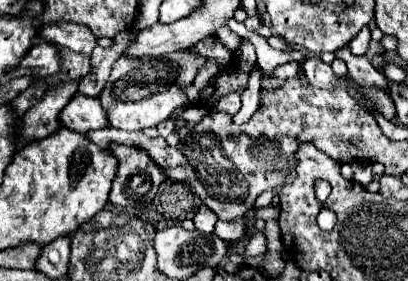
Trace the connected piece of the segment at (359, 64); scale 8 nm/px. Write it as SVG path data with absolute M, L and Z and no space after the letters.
M342 47L342 51L336 53L336 57L344 59L346 67L348 67L348 73L350 77L360 83L360 85L368 85L368 87L380 87L380 89L388 89L388 83L384 79L384 75L380 71L376 71L372 67L372 63L362 55L362 57L356 57L350 53L348 47Z

